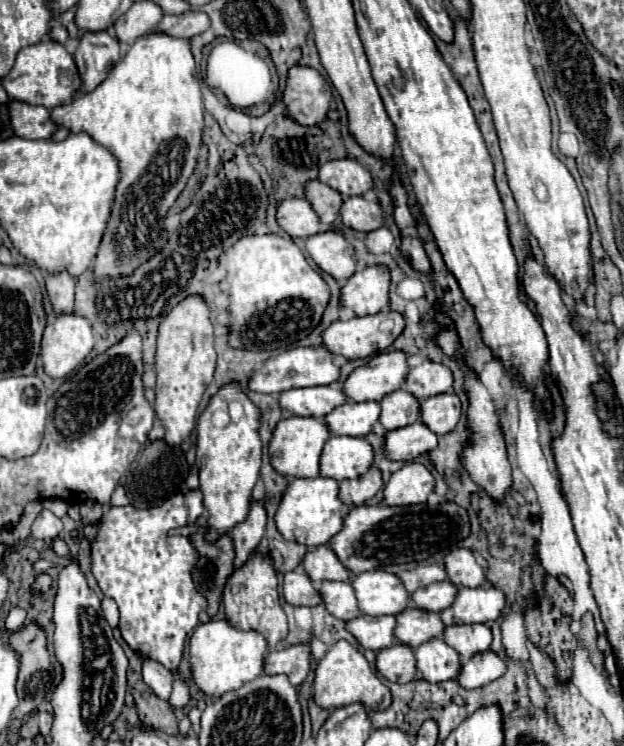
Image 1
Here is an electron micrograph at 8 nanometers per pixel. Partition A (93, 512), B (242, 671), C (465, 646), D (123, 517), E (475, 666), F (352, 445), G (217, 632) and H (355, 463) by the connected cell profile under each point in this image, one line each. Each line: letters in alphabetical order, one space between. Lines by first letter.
A
B G
C
D
E
F H

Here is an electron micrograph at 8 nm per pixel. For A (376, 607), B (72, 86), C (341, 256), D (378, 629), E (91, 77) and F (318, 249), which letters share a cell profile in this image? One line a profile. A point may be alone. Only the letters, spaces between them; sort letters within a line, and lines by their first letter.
A
B
C F
D
E

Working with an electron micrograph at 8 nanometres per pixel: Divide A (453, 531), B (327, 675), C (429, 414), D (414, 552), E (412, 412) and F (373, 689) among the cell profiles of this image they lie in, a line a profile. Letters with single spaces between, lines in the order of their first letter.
A D
B F
C
E

